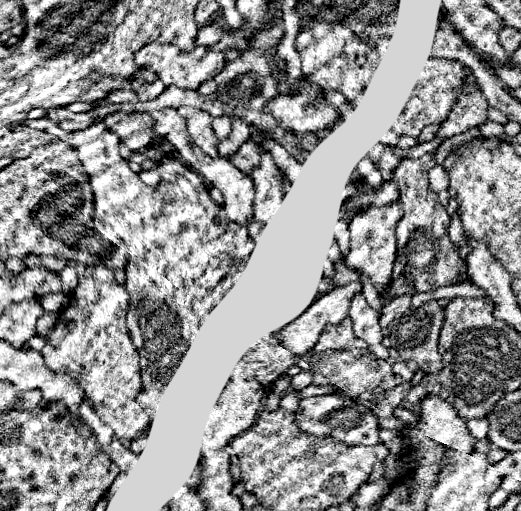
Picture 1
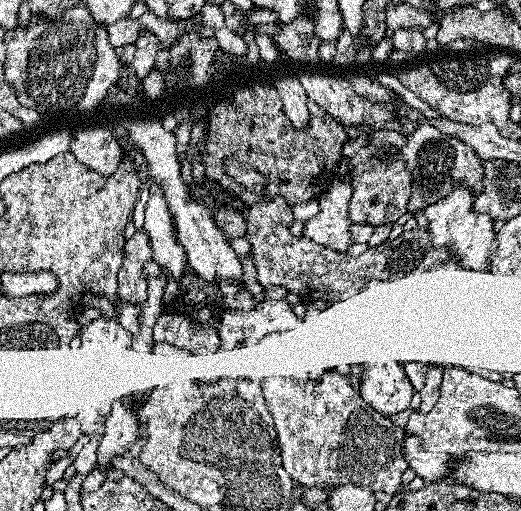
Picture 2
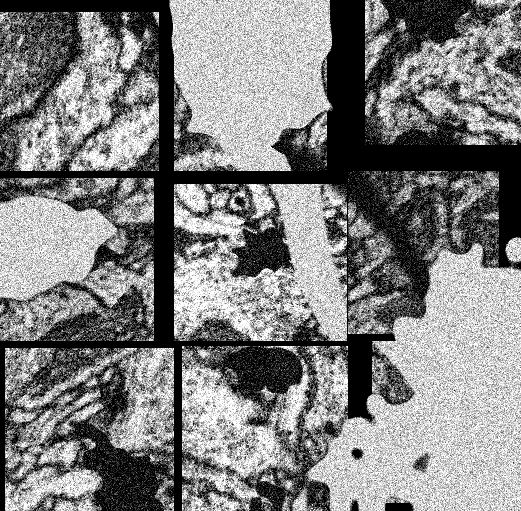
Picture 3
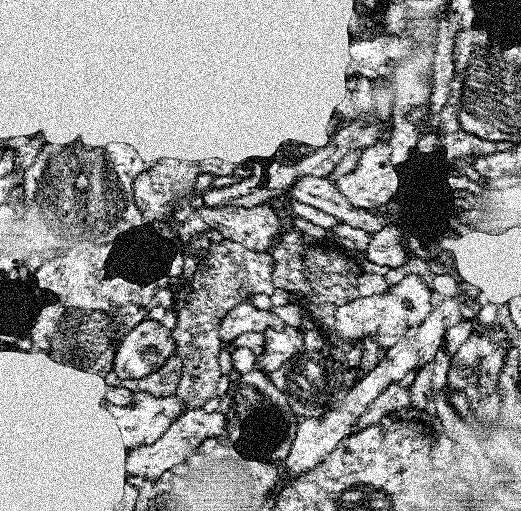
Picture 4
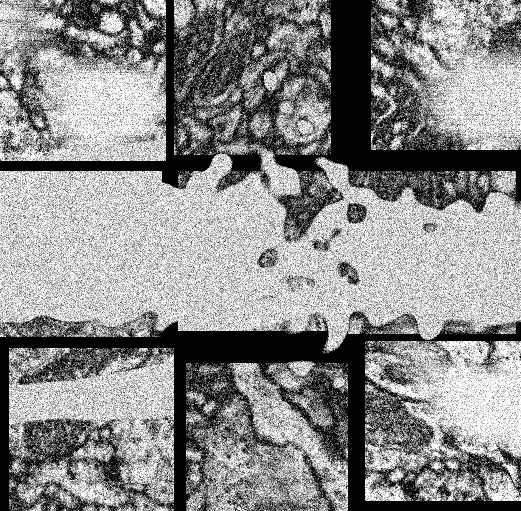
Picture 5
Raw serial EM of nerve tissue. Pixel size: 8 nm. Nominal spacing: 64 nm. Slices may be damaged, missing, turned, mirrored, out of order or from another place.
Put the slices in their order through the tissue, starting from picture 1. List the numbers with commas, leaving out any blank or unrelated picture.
1, 3, 5, 4, 2

